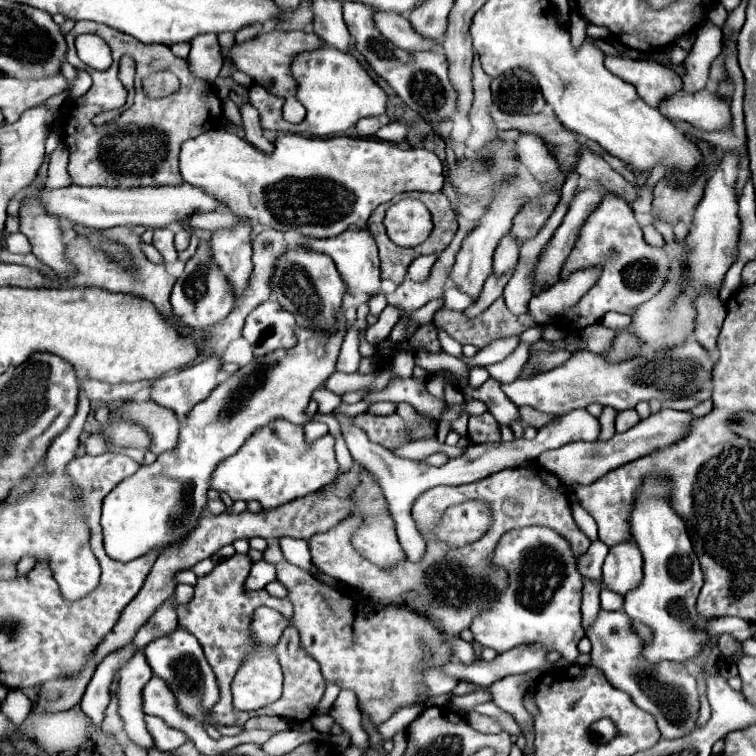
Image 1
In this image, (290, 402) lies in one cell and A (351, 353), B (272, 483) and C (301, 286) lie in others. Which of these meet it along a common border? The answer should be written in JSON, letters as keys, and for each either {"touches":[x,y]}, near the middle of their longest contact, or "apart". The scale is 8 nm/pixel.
{"A":{"touches":[340,349]},"B":{"touches":[247,439]},"C":{"touches":[318,329]}}

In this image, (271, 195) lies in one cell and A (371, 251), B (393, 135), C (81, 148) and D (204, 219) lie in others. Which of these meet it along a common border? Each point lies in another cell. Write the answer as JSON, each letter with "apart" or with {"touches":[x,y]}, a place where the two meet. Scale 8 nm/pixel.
{"A":{"touches":[334,235]},"B":{"touches":[383,140]},"C":{"touches":[182,146]},"D":{"touches":[233,213]}}

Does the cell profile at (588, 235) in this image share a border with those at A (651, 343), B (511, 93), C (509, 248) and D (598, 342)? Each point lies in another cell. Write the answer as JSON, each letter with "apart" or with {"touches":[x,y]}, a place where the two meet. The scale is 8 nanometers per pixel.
{"A":{"touches":[657,292]},"B":"apart","C":"apart","D":{"touches":[589,325]}}

